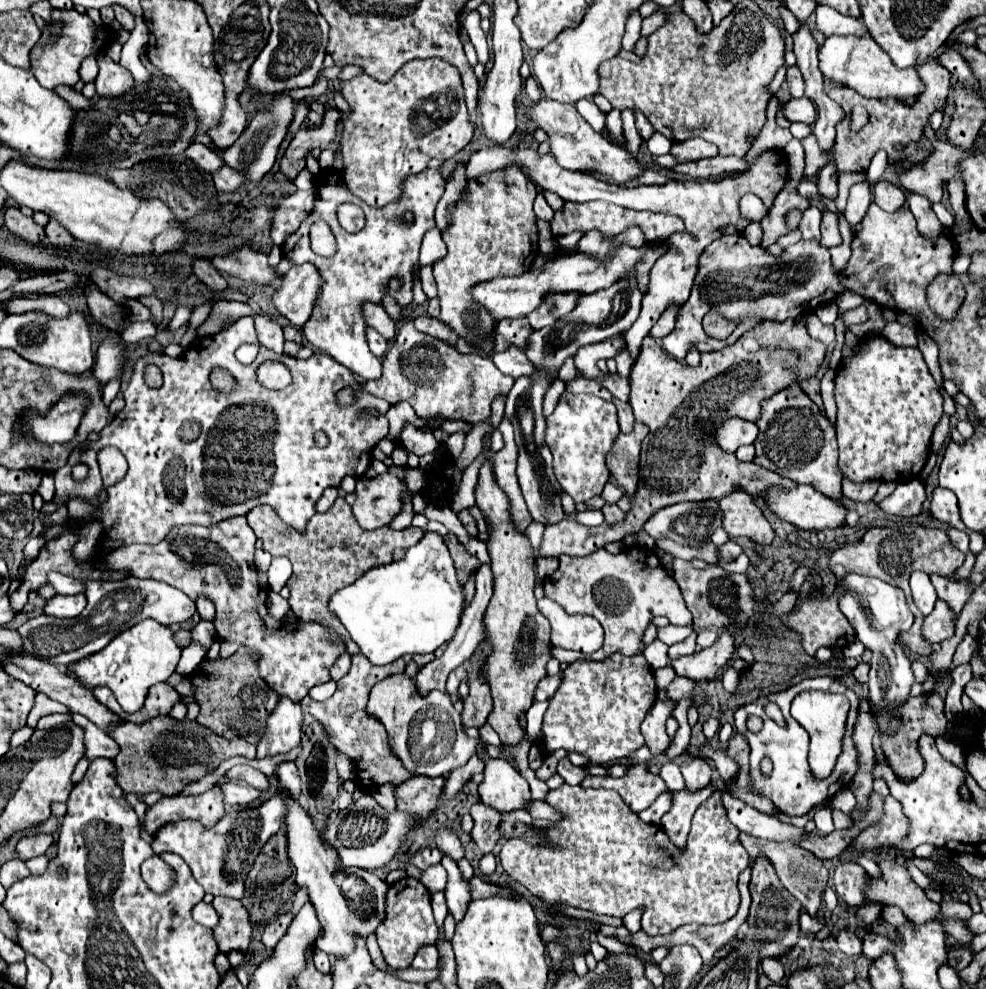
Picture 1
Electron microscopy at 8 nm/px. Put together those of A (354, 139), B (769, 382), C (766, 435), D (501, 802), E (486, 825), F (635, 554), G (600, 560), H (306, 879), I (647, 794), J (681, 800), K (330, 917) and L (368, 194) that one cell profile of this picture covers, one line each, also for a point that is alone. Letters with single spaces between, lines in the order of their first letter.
A L
B
C
D
E
F G
H K
I
J

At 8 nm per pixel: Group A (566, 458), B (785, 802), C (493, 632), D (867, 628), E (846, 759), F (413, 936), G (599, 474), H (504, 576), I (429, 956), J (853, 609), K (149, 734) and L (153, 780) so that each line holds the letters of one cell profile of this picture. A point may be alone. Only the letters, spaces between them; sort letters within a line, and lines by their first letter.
A G
B E
C H
D J
F
I
K L

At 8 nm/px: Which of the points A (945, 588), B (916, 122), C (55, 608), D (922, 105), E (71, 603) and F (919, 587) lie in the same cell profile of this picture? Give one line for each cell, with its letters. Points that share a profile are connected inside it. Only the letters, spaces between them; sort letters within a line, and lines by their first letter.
A
B D
C E
F

